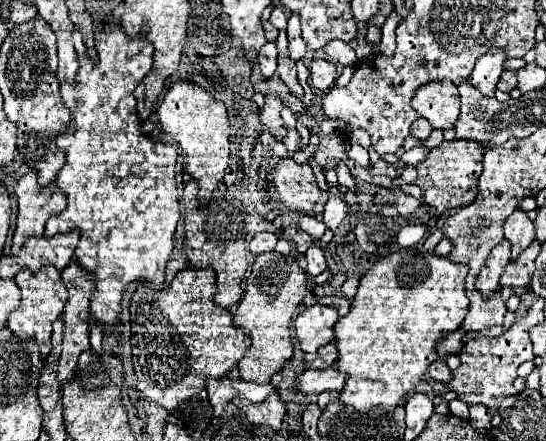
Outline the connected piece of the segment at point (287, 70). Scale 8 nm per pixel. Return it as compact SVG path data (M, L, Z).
M280 32L278 40L276 40L276 46L278 46L278 76L282 78L282 82L290 88L290 92L298 98L304 96L304 90L296 78L296 64L294 60L288 56L288 42L286 42L286 32Z

